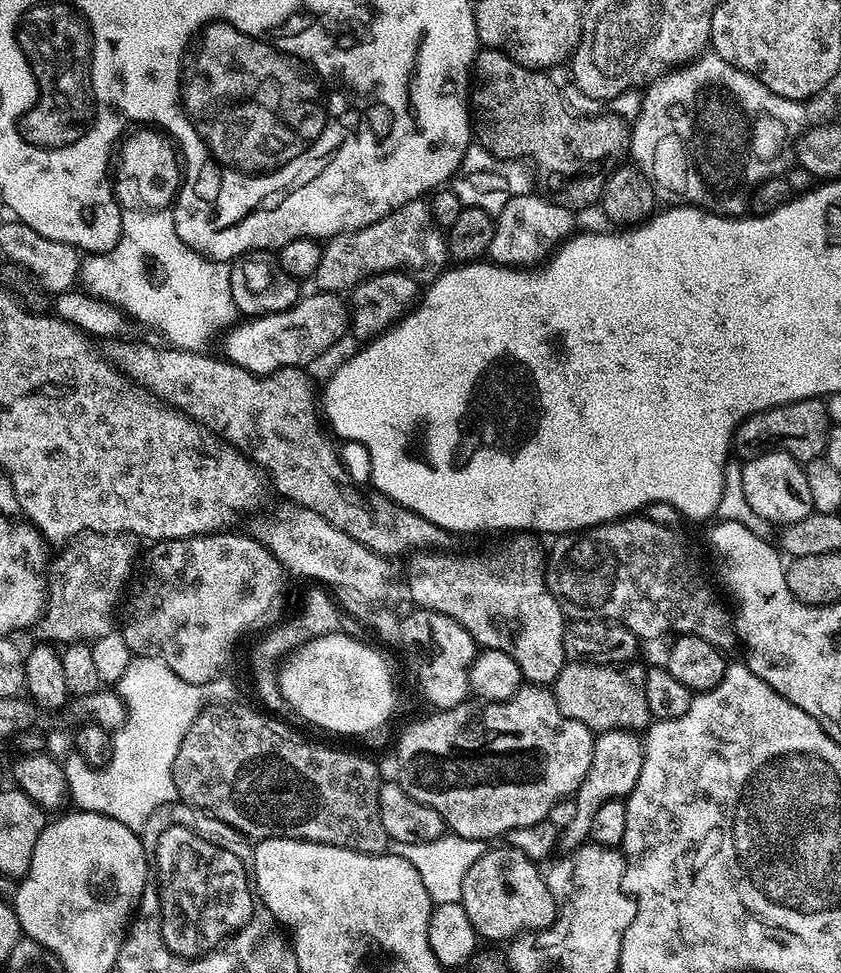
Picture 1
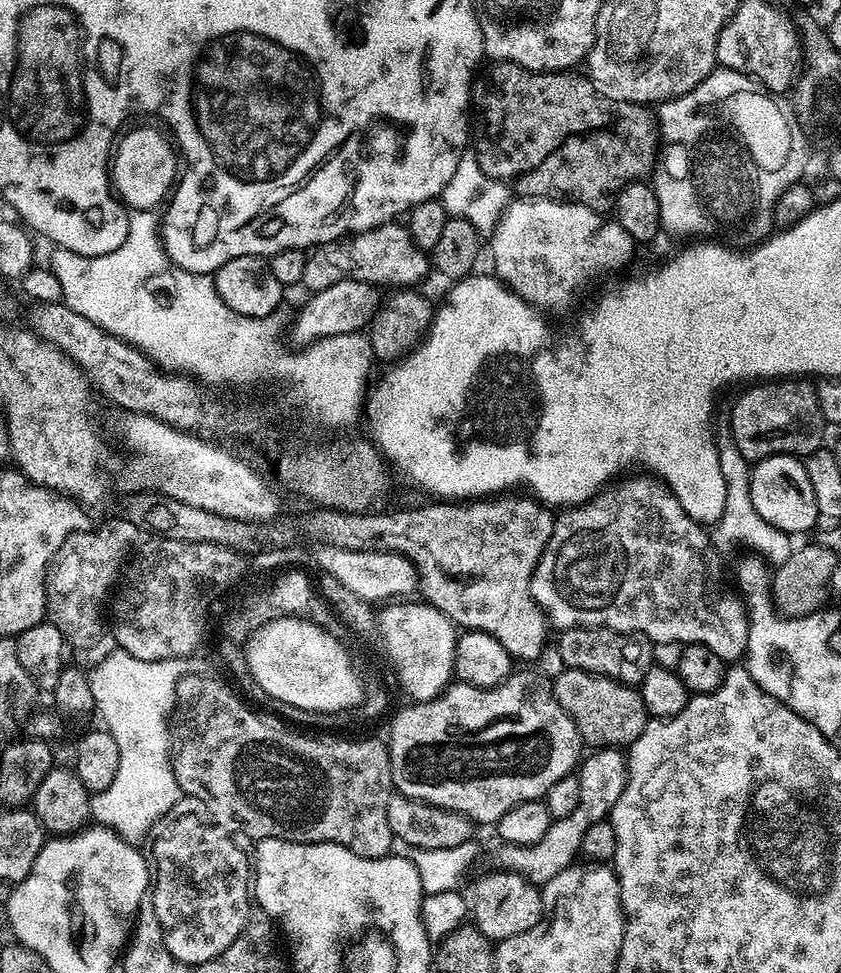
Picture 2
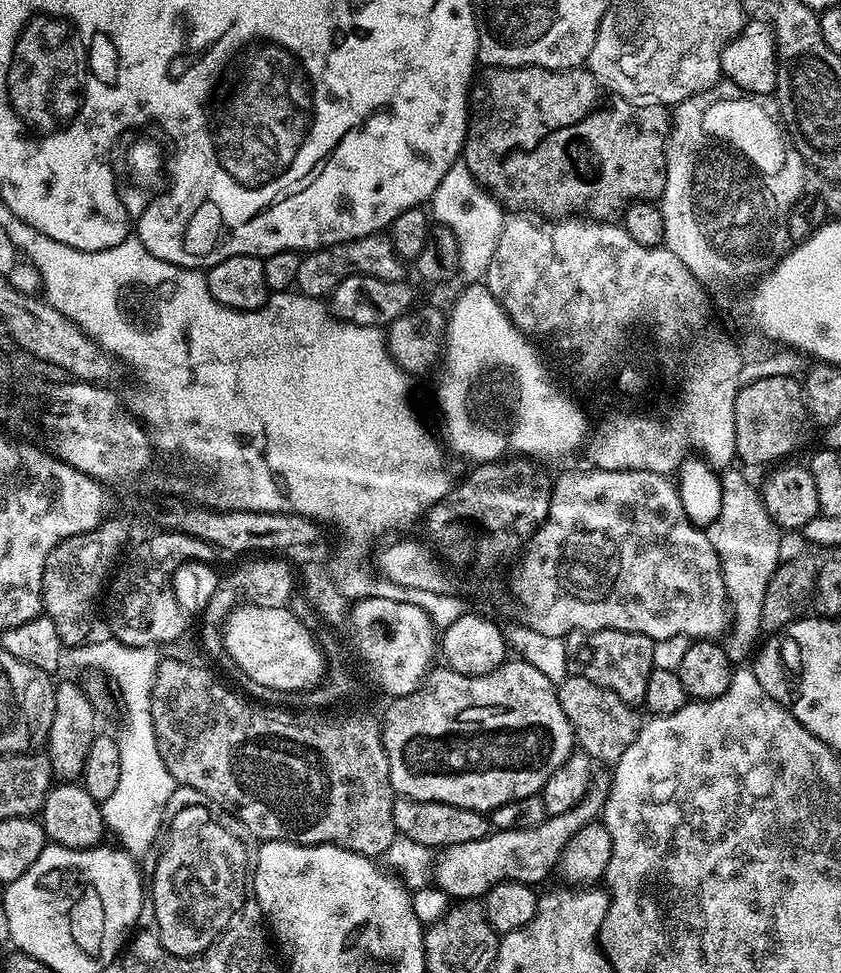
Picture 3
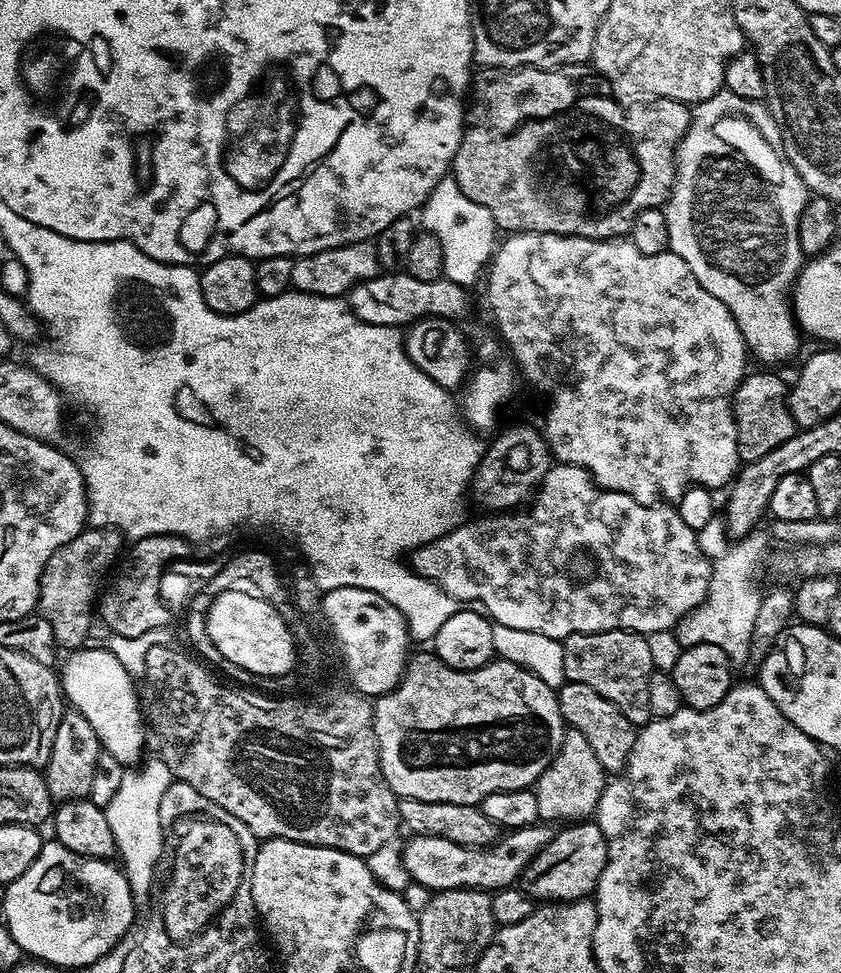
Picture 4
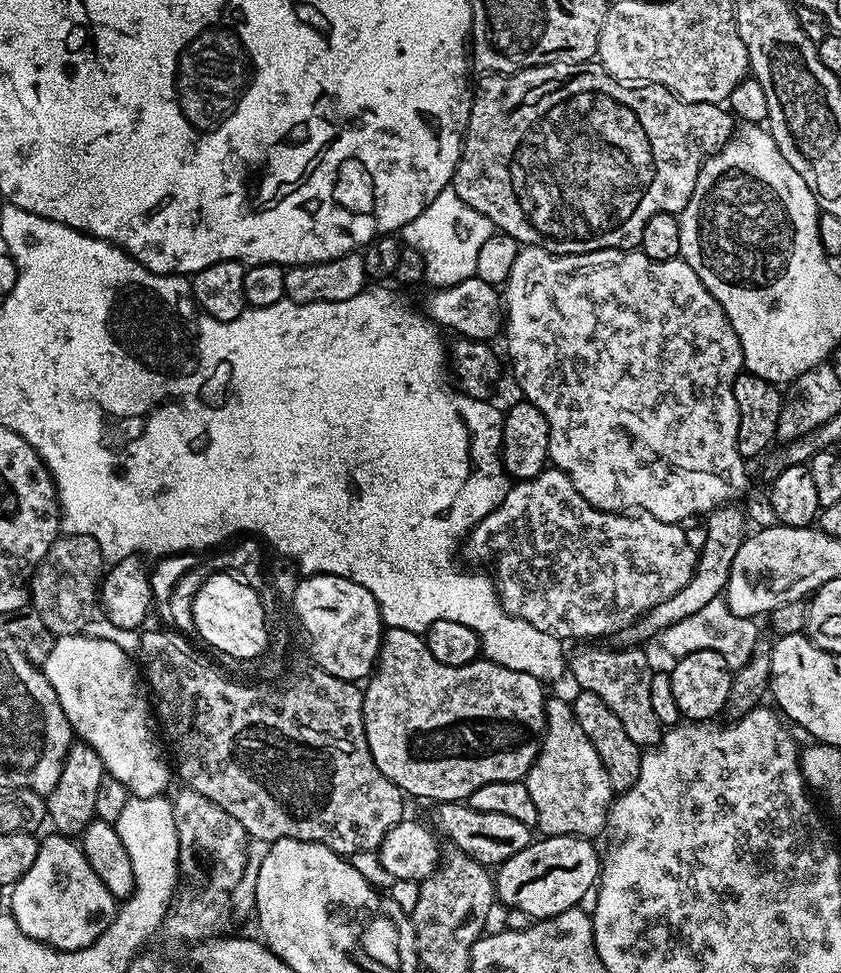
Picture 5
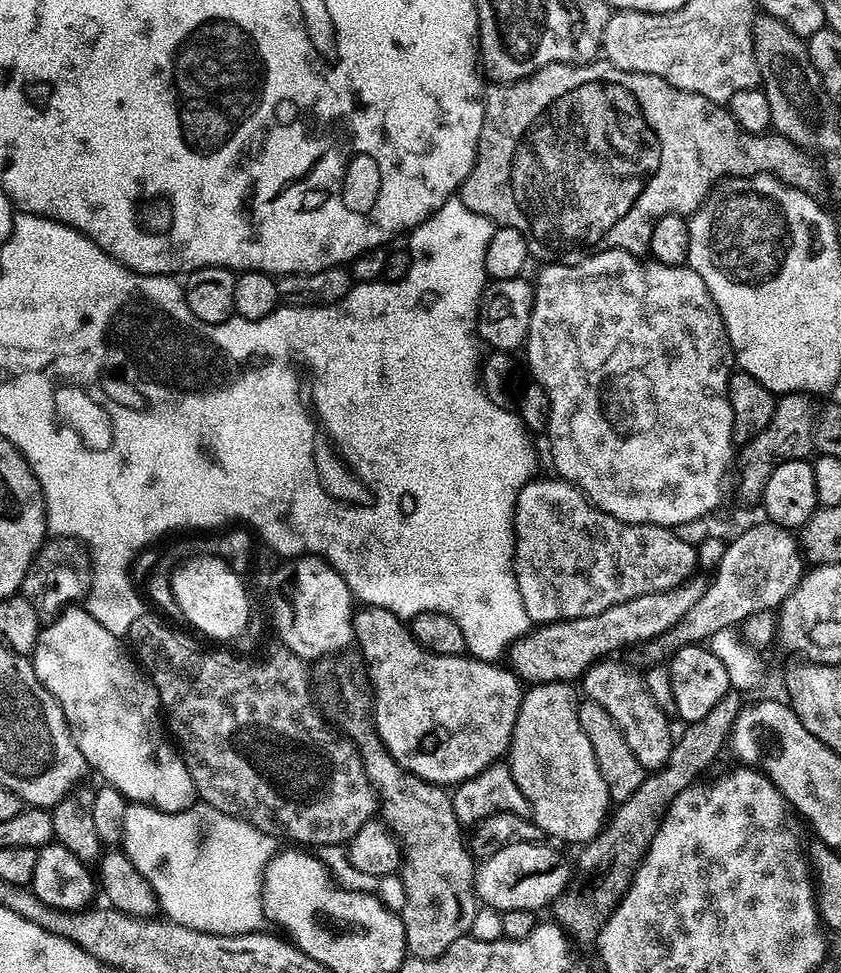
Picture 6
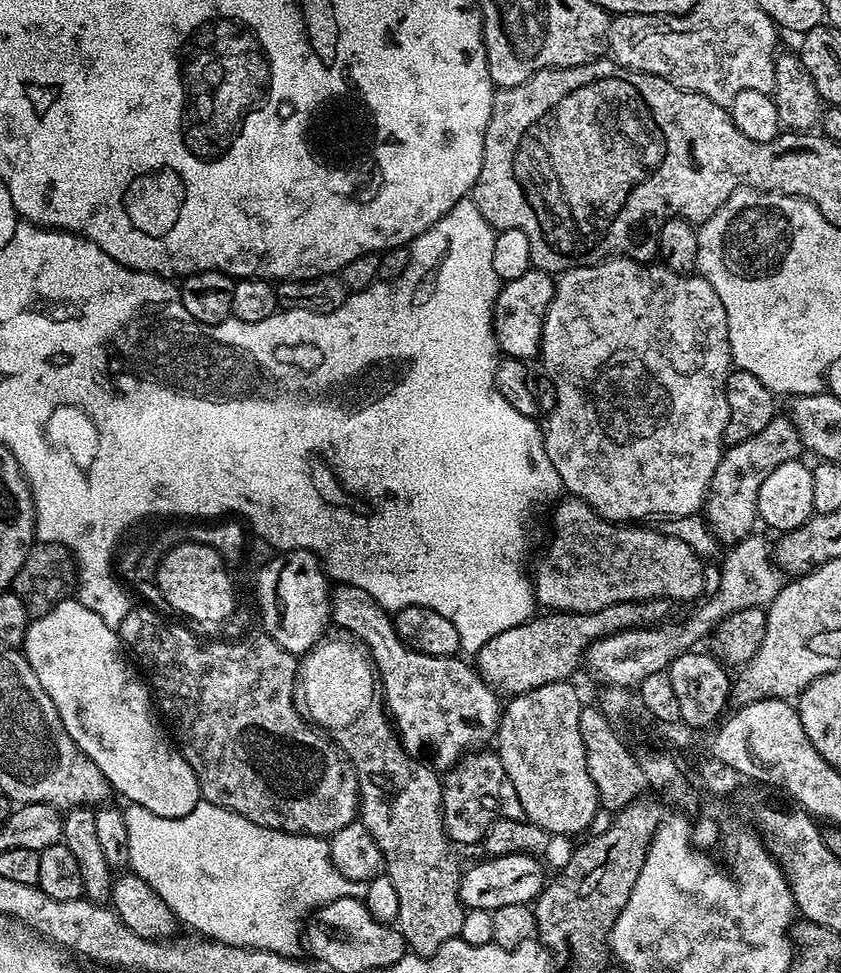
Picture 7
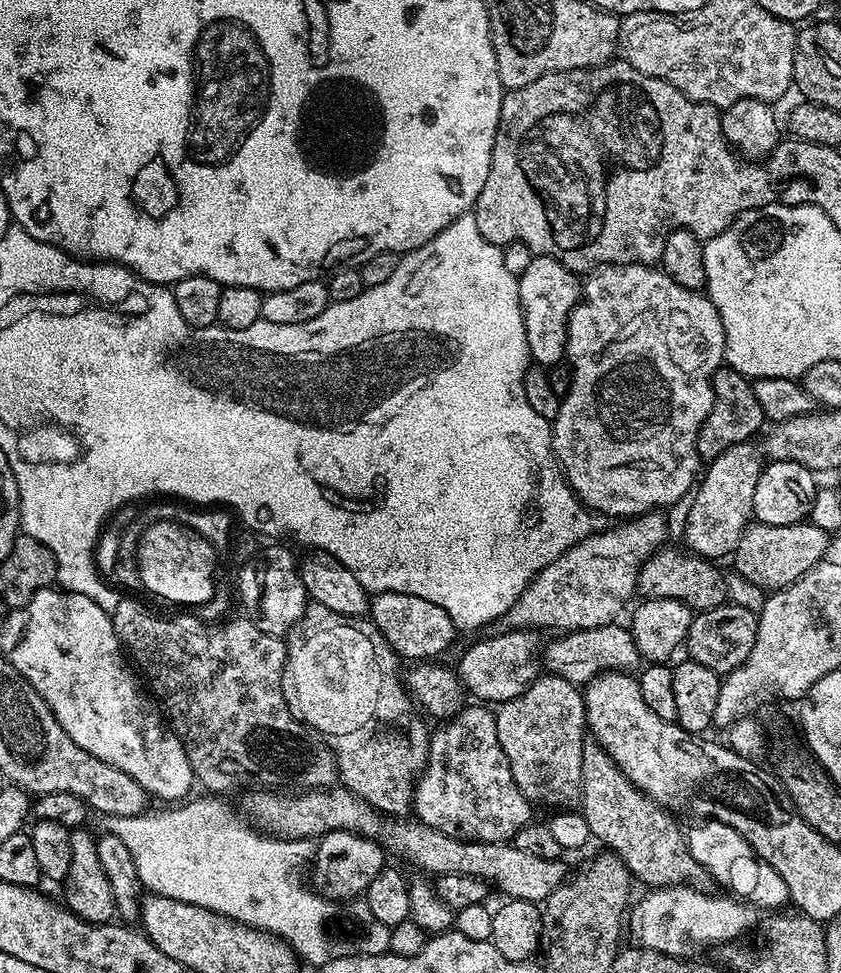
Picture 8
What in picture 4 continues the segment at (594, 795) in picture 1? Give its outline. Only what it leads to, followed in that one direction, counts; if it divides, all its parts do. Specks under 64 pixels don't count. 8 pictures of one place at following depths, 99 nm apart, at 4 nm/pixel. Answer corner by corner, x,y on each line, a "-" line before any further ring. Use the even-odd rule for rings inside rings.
537,822
529,828
518,828
501,835
496,843
488,848
471,848
458,842
450,842
450,838
437,836
412,836
404,844
404,865
408,871
409,881
432,889
433,893
454,890
455,888
479,888
481,890
499,890
513,887
523,877
526,866
544,847
552,841
553,829
547,823

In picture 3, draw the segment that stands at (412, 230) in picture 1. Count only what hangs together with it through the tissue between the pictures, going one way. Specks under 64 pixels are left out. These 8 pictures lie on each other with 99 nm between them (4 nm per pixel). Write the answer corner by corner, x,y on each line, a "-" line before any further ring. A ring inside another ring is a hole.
387,235
363,236
357,240
348,240
345,244
332,244
329,248
309,251
298,266
296,288
305,296
324,298
331,294
347,276
355,274
394,282
405,279
404,268
406,268
405,261
397,255

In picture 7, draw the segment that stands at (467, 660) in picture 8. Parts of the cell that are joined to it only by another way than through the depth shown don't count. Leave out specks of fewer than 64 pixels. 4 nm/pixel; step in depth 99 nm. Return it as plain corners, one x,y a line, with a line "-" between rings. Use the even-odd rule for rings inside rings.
631,600
611,604
593,612
552,610
547,614
536,614
526,624
502,630
502,634
494,634
494,638
490,638
490,642
486,642
482,650
475,652
474,667
489,686
508,698
522,695
546,683
571,681
576,667
579,664
581,667
588,647
593,642
627,628
659,625
667,617
664,615
667,614
668,608
670,604
666,600

